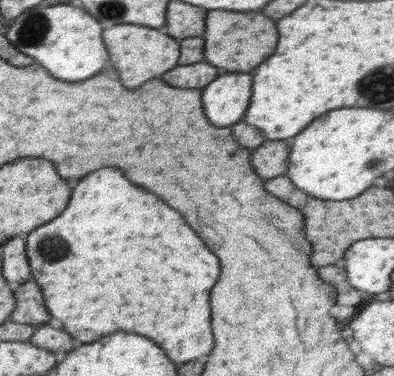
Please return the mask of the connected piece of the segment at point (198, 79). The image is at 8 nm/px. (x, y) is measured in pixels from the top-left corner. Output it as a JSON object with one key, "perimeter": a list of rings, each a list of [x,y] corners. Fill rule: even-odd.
{"perimeter":[[[197,62],[189,66],[177,66],[163,76],[163,80],[177,88],[205,88],[219,76],[219,70],[207,62]]]}

